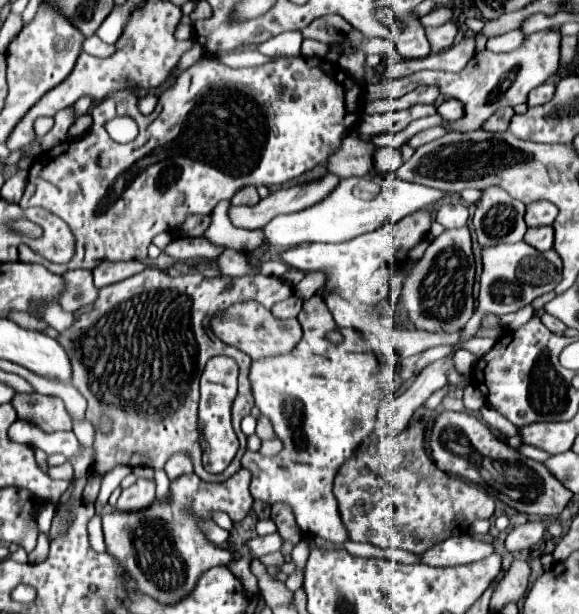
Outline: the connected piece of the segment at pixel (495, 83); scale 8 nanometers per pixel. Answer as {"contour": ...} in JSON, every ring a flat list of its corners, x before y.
{"contour":[[546,30,546,32,536,32,528,36,522,48,516,52,508,54,494,54,490,50,484,50,482,54,476,54,468,66,458,72,458,74,448,74,448,72,436,72,436,70,420,70,416,74,386,82,386,84,376,84,368,86,368,98,396,98,404,96,406,92,414,90,416,86,422,84,434,84,440,88,440,92,446,98,456,98,464,104,464,116,450,122,450,130,458,132,472,132,480,130,482,124,498,110,504,106,516,106,526,102,528,92,540,84,544,84,548,78,552,78,558,72,558,60,560,60,560,34]]}

